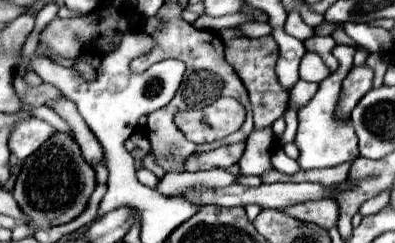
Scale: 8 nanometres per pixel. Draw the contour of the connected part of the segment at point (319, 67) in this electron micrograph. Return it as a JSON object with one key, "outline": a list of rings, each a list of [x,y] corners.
{"outline":[[[314,52],[304,54],[304,58],[300,62],[300,80],[322,82],[328,74],[330,74],[330,70],[324,66],[324,62],[318,54],[314,54]]]}

